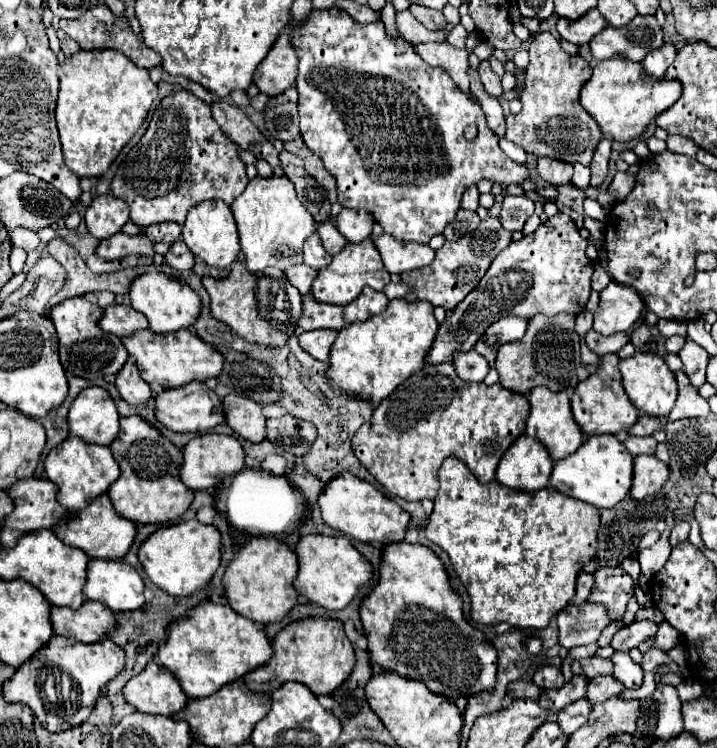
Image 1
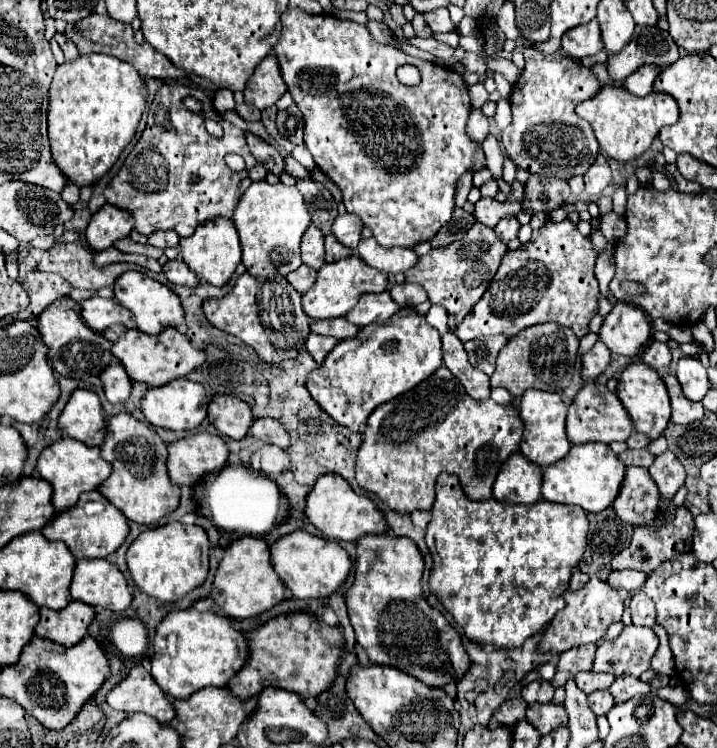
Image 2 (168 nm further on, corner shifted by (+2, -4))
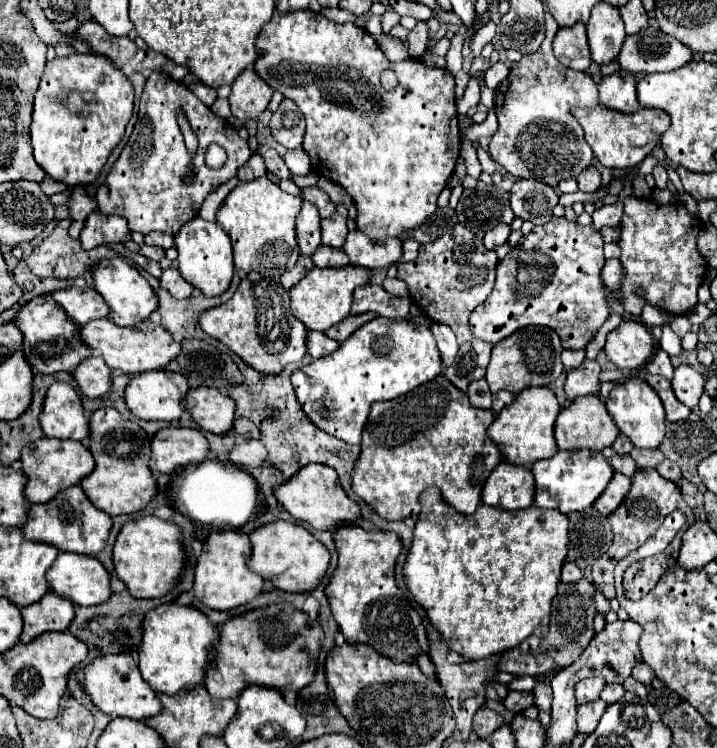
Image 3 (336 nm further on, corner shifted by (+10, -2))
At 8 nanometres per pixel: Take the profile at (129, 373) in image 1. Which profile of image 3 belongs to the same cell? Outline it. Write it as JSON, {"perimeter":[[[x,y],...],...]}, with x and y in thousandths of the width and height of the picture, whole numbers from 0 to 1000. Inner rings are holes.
{"perimeter":[[[128,475],[109,488],[103,507],[120,531],[137,533],[145,531],[156,515],[156,496],[148,491],[142,477]]]}

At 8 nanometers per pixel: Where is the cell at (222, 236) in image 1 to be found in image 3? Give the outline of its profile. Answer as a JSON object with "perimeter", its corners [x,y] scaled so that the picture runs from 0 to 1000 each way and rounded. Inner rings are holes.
{"perimeter":[[[271,290],[271,295],[262,295],[251,306],[243,322],[248,333],[248,360],[262,378],[276,384],[287,397],[301,397],[318,386],[326,368],[324,325],[321,317],[315,317],[315,309],[307,306],[304,298],[293,298],[285,295],[282,290]]]}

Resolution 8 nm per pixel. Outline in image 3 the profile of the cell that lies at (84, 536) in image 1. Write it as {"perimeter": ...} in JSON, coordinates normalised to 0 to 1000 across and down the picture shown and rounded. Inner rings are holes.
{"perimeter":[[[100,648],[78,662],[75,670],[61,675],[47,675],[42,680],[42,691],[31,710],[42,723],[59,723],[81,731],[84,737],[95,739],[114,739],[114,742],[134,742],[145,734],[151,713],[156,707],[156,691],[139,680],[134,680],[112,648]]]}

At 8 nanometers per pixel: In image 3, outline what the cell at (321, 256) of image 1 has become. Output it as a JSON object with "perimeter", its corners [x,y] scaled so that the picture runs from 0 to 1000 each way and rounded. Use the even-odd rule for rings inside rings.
{"perimeter":[[[421,271],[421,282],[413,290],[413,320],[421,341],[435,341],[446,328],[446,287],[432,271]]]}

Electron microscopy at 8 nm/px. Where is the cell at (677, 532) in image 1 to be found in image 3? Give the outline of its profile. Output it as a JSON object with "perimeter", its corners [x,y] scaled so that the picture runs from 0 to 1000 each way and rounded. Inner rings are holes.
{"perimeter":[[[890,627],[881,638],[881,654],[873,664],[873,670],[854,686],[848,689],[848,697],[856,707],[856,723],[851,729],[851,734],[845,737],[845,742],[834,745],[826,755],[826,771],[828,771],[828,782],[842,793],[845,801],[856,801],[859,790],[856,790],[856,758],[862,755],[865,747],[870,747],[873,742],[879,742],[881,737],[887,737],[893,729],[901,726],[904,718],[909,718],[915,713],[915,707],[923,702],[923,697],[929,694],[929,689],[934,689],[937,683],[951,683],[957,689],[957,699],[968,699],[968,689],[965,680],[957,675],[957,670],[951,667],[946,651],[937,643],[923,640],[912,627]]]}

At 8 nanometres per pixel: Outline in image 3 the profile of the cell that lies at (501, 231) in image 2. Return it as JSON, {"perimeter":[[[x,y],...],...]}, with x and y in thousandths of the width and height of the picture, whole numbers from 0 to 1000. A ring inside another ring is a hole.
{"perimeter":[[[700,298],[700,301],[692,301],[689,306],[683,306],[683,309],[675,314],[675,320],[672,320],[672,322],[675,322],[675,328],[678,328],[681,333],[692,333],[692,330],[697,330],[700,325],[706,325],[706,322],[709,322],[711,311],[714,311],[711,301]]]}

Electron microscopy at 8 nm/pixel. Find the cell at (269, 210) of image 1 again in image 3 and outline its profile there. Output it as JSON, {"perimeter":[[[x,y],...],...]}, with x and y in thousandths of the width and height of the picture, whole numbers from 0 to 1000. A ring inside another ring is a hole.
{"perimeter":[[[374,237],[354,242],[335,242],[315,263],[312,277],[304,282],[301,298],[321,314],[326,330],[326,354],[343,365],[360,362],[371,370],[388,370],[410,357],[418,333],[413,328],[410,295],[418,285],[421,266],[396,258]]]}

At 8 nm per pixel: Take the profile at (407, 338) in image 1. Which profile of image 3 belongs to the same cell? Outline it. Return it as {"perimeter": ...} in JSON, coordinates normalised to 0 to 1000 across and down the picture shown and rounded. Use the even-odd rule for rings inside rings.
{"perimeter":[[[524,424],[524,426],[513,429],[510,434],[505,434],[480,459],[474,459],[474,464],[466,472],[460,472],[449,480],[438,480],[432,488],[413,493],[407,499],[407,515],[410,515],[413,531],[416,531],[424,552],[441,571],[455,576],[457,582],[466,582],[466,584],[483,590],[485,595],[502,595],[505,571],[510,566],[519,539],[552,533],[552,531],[575,523],[577,517],[611,504],[614,499],[616,499],[614,472],[611,472],[605,451],[594,434],[589,434],[589,440],[586,440],[575,429],[538,429],[538,426]]]}

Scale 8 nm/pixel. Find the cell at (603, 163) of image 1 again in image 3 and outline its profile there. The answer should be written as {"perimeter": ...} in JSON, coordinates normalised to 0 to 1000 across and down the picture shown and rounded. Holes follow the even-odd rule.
{"perimeter":[[[828,221],[817,223],[803,239],[806,239],[806,253],[815,258],[828,258],[837,253],[837,229]]]}

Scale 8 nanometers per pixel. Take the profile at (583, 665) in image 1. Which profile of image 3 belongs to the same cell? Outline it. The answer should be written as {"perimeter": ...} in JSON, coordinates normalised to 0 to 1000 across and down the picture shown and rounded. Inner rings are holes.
{"perimeter":[[[826,905],[826,908],[812,908],[803,916],[803,940],[820,940],[820,937],[831,937],[837,932],[837,924],[842,921],[845,910],[840,910],[840,905]]]}

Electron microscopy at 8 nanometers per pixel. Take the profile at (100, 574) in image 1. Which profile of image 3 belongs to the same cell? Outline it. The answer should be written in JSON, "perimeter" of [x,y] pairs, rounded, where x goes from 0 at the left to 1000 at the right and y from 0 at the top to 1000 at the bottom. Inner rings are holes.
{"perimeter":[[[84,739],[64,774],[75,793],[117,811],[142,809],[156,798],[153,766],[134,745]]]}

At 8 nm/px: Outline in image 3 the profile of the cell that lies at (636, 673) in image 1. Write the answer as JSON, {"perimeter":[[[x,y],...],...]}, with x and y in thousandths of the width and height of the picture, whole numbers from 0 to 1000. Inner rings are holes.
{"perimeter":[[[845,916],[837,926],[837,934],[845,940],[859,940],[870,932],[870,926],[873,926],[873,921],[868,916]]]}

